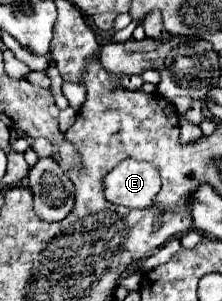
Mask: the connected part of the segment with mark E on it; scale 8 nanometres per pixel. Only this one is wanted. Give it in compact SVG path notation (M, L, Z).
M128 158L110 170L102 186L106 200L112 204L147 208L154 205L160 190L160 174L154 164Z

